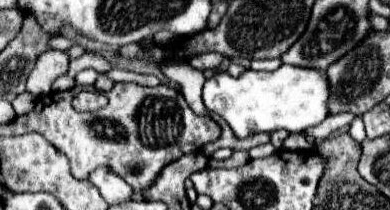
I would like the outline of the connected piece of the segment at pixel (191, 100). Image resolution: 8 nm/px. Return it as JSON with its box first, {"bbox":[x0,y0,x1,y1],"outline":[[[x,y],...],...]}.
{"bbox":[162,61,208,115],"outline":[[[168,61],[164,63],[162,67],[162,73],[176,81],[180,85],[180,91],[184,95],[184,99],[188,101],[190,109],[196,113],[196,115],[208,115],[204,103],[202,103],[202,95],[198,91],[202,91],[202,85],[204,85],[204,74],[202,71],[194,69],[187,62],[180,61]]]}

